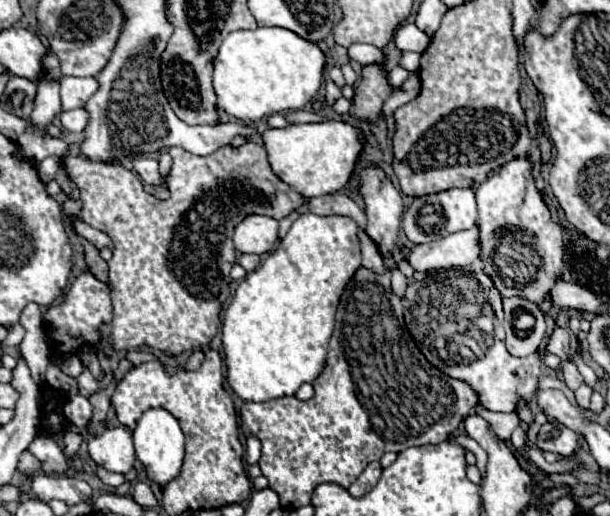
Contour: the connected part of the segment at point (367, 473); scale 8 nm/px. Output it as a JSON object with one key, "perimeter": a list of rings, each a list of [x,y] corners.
{"perimeter":[[[371,462],[365,470],[363,470],[363,474],[349,486],[349,494],[353,496],[353,498],[361,498],[361,496],[365,496],[371,488],[375,488],[375,484],[379,482],[379,476],[381,476],[381,464],[379,462]]]}

